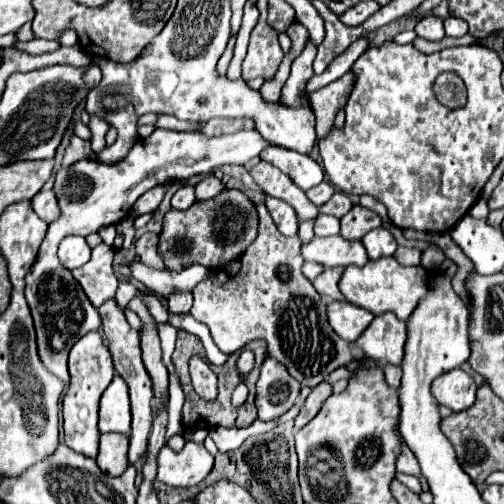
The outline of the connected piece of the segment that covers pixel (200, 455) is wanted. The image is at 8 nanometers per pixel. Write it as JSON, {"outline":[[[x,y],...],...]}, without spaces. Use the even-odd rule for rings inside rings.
{"outline":[[[186,442],[182,452],[172,452],[168,446],[160,450],[156,478],[168,486],[190,488],[198,486],[212,470],[214,458],[208,454],[204,444]]]}

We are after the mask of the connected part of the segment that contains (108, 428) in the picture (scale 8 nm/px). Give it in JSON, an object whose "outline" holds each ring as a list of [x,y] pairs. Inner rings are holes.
{"outline":[[[116,374],[114,382],[106,388],[100,400],[100,432],[130,432],[130,400],[128,400],[128,386]]]}

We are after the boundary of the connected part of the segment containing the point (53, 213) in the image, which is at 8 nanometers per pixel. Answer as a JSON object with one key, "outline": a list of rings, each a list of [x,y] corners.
{"outline":[[[52,190],[48,192],[38,192],[32,200],[32,210],[44,220],[44,222],[54,222],[58,216],[60,216],[60,210],[58,210],[58,202],[56,202],[56,196],[52,194]]]}

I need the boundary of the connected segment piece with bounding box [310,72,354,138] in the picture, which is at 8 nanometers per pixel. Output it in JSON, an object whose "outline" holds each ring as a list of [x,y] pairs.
{"outline":[[[348,72],[342,78],[334,80],[332,84],[316,90],[310,94],[312,110],[316,114],[316,134],[318,138],[328,136],[334,128],[334,118],[340,110],[344,110],[348,94],[352,92],[354,76]]]}

